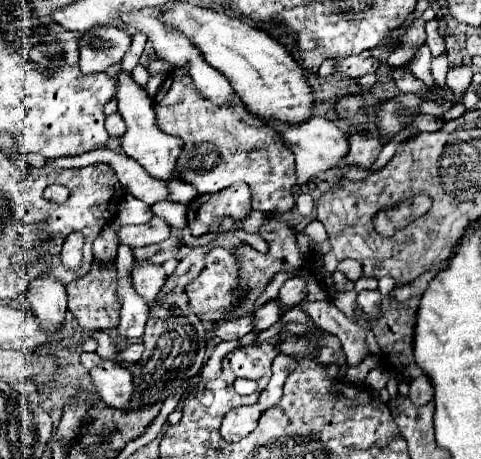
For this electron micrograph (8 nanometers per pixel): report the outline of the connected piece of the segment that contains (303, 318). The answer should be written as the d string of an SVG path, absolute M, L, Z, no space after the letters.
M293 306L291 310L287 310L281 318L281 322L303 322L303 324L311 324L309 316L299 308L299 306Z

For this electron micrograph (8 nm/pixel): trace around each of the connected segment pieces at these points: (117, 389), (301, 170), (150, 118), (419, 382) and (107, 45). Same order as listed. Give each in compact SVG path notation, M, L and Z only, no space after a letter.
M103 360L99 368L91 370L91 378L95 384L95 392L107 406L117 410L129 410L131 396L127 396L125 390L133 390L133 376L127 366Z
M313 116L313 120L307 120L301 126L289 126L289 124L281 124L281 122L273 120L273 122L267 122L267 126L275 128L283 136L287 148L291 148L291 152L295 154L299 186L305 186L309 178L317 176L329 168L335 168L341 162L341 158L347 156L347 152L349 152L349 140L347 140L345 132L327 118Z
M121 72L119 82L117 82L117 100L119 100L119 114L123 116L127 124L127 134L121 138L121 148L123 152L137 160L145 172L157 180L175 180L175 166L177 158L183 152L183 140L177 136L167 136L161 132L161 128L155 124L155 112L153 112L153 100L147 96L147 92L135 84L135 80Z
M421 374L419 378L415 378L413 382L411 382L411 388L409 388L409 398L411 398L411 402L415 404L415 406L423 406L423 404L427 404L427 402L431 402L433 400L433 384L431 384L431 380L429 380L429 376L427 374Z
M115 26L91 28L81 38L81 70L105 72L109 66L119 64L131 48L131 36Z

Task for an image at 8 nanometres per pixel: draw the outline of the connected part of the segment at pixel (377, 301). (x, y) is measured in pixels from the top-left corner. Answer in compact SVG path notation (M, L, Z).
M363 290L363 292L359 292L357 304L363 308L365 314L377 316L379 306L381 306L381 294L379 294L379 290Z

